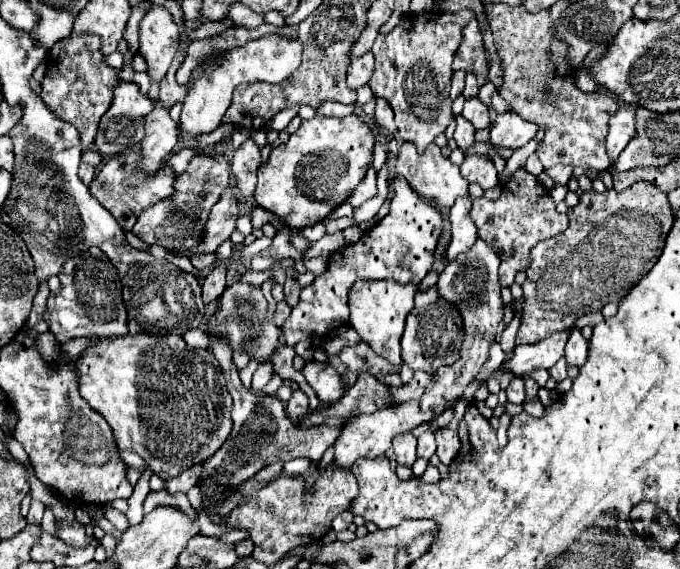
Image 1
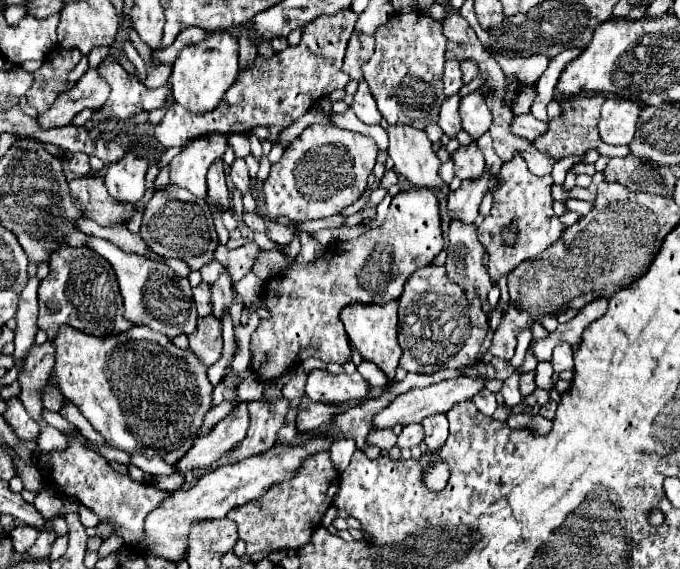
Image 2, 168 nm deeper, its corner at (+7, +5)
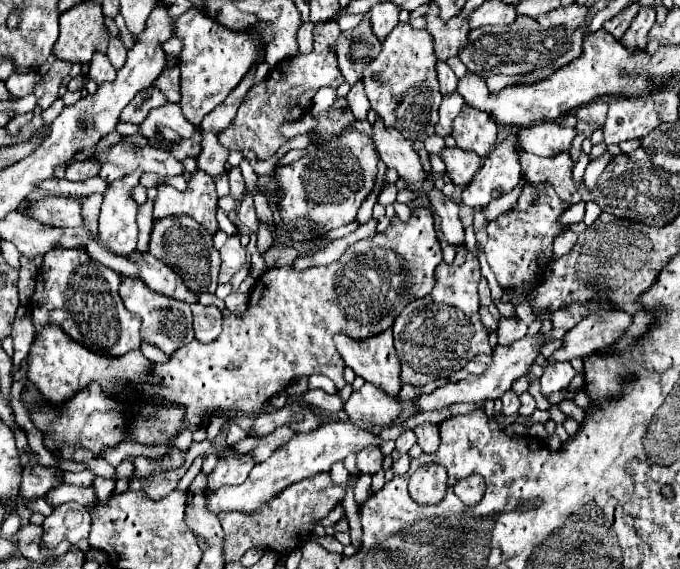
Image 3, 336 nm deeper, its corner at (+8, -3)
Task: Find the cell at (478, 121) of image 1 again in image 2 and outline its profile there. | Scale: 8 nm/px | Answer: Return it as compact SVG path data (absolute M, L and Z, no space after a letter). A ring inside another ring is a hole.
M474 91L462 99L460 115L462 115L462 129L472 139L478 139L480 135L484 135L492 125L492 113L490 113L484 97L478 91Z

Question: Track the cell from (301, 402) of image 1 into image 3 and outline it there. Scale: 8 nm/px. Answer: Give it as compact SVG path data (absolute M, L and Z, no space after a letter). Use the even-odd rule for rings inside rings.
M221 455L213 473L209 475L209 489L215 491L223 485L239 485L251 471L251 467L255 465L253 455Z

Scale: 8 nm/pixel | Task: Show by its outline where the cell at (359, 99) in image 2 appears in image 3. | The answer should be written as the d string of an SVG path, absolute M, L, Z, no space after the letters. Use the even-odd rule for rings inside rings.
M357 83L357 85L351 87L351 91L347 95L347 101L349 101L349 109L351 109L353 117L357 121L365 121L369 109L371 109L371 103L369 103L367 95L363 93L363 83Z

